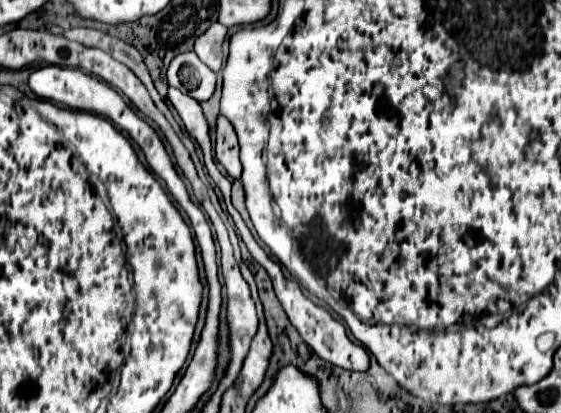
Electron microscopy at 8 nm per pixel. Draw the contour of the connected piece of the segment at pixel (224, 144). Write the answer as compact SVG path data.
M217 119L217 145L215 145L215 157L225 167L227 175L233 179L241 177L241 161L239 161L239 143L233 125L225 119Z

